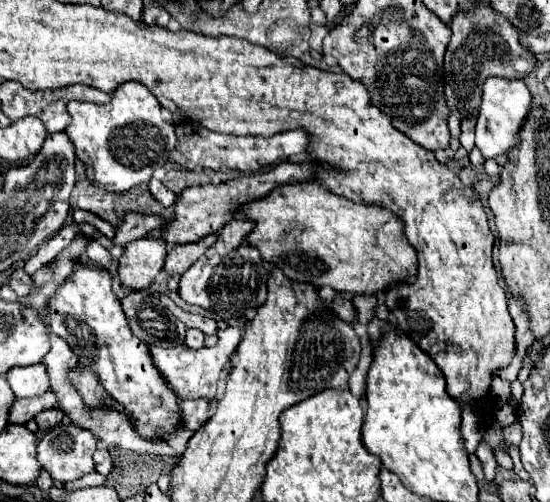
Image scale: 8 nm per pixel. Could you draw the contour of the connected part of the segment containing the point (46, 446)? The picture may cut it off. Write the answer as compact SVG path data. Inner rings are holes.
M60 424L56 428L52 428L38 444L38 462L42 464L42 468L56 480L56 482L72 482L72 480L78 480L82 478L84 474L90 474L94 472L94 460L92 460L92 454L98 450L98 438L86 430L86 428L80 428L80 426L74 426L74 424Z

